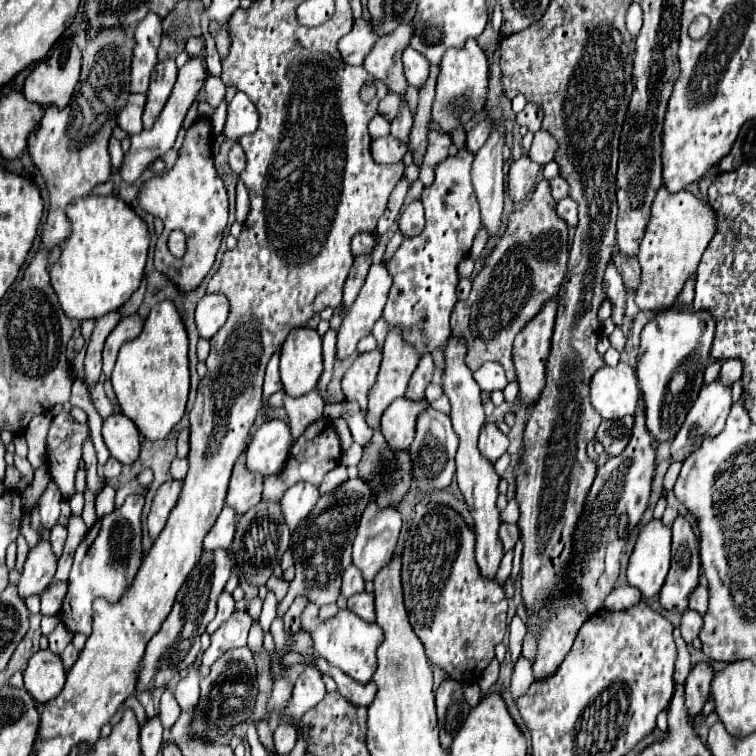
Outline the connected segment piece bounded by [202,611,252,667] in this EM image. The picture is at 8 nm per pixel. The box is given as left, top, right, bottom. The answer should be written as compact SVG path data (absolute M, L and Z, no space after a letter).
M234 611L230 619L216 633L210 635L210 647L202 655L202 665L210 667L228 649L244 647L250 627L252 627L252 617L246 611Z

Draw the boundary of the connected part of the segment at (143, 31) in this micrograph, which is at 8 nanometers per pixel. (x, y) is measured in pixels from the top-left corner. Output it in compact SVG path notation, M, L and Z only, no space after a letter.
M148 13L136 27L134 59L132 59L132 93L146 93L150 75L158 63L158 45L162 37L162 19Z

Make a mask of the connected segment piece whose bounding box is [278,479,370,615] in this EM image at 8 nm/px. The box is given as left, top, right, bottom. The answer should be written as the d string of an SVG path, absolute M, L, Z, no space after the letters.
M348 479L330 495L320 497L320 501L308 513L308 517L298 525L296 533L292 535L296 577L290 583L286 597L278 603L278 615L284 615L284 611L290 607L296 595L304 595L318 607L334 603L338 599L342 571L352 563L350 549L352 549L360 515L366 509L368 499L370 499L370 487L362 479Z

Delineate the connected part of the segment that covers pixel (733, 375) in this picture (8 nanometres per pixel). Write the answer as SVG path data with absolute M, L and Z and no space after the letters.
M726 359L722 363L720 375L724 375L724 381L732 385L736 379L742 377L742 361L738 361L738 359Z

